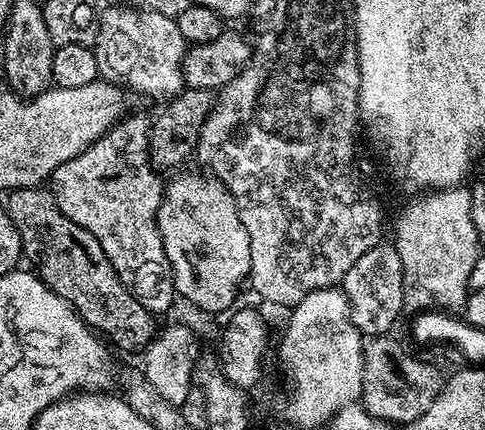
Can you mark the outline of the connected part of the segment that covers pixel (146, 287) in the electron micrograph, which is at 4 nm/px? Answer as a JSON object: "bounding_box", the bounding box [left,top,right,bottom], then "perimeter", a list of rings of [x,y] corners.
{"bounding_box":[49,115,177,315],"perimeter":[[[127,115],[116,121],[108,133],[101,135],[101,139],[81,151],[81,155],[69,159],[69,163],[61,163],[61,167],[57,167],[49,179],[49,188],[60,210],[78,226],[89,231],[97,243],[101,243],[101,251],[105,251],[109,263],[113,263],[127,290],[151,313],[162,315],[177,301],[177,294],[175,276],[171,274],[171,264],[165,255],[157,223],[159,208],[165,196],[164,178],[158,176],[162,177],[151,164],[151,121]]]}

